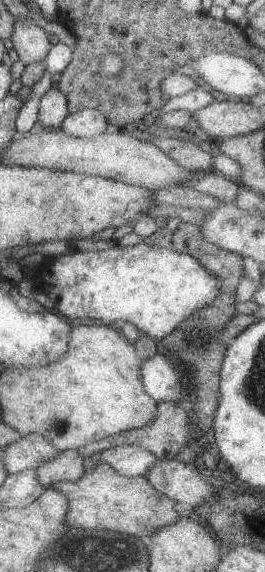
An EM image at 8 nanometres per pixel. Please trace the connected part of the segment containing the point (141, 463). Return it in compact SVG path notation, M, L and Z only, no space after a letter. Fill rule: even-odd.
M126 445L112 447L100 453L98 462L109 464L117 473L127 477L142 475L158 459L142 447Z

